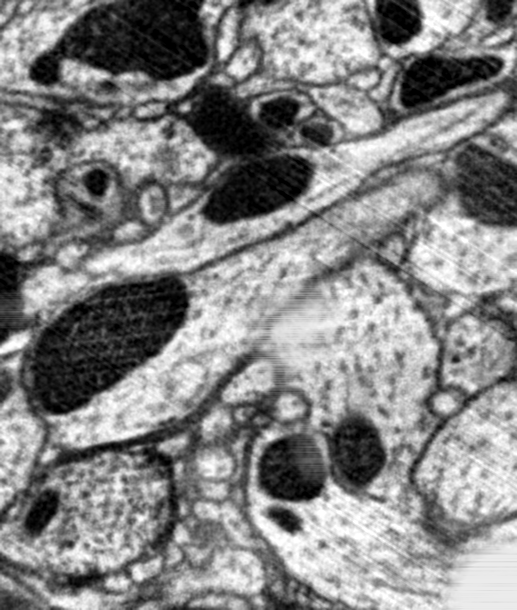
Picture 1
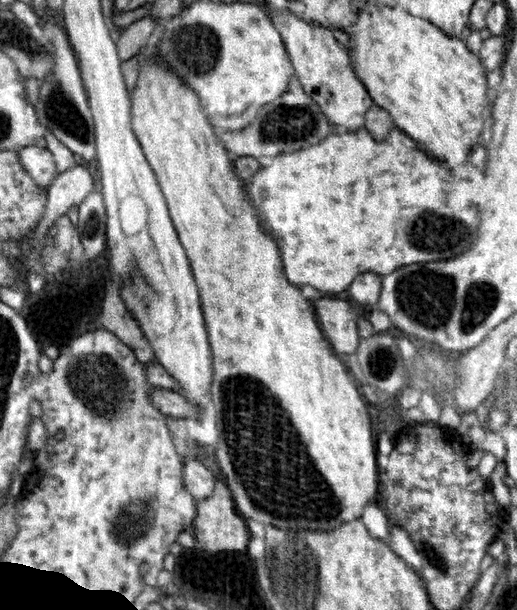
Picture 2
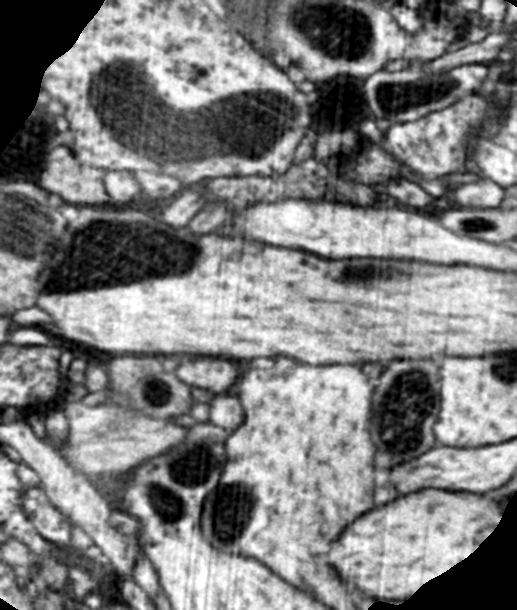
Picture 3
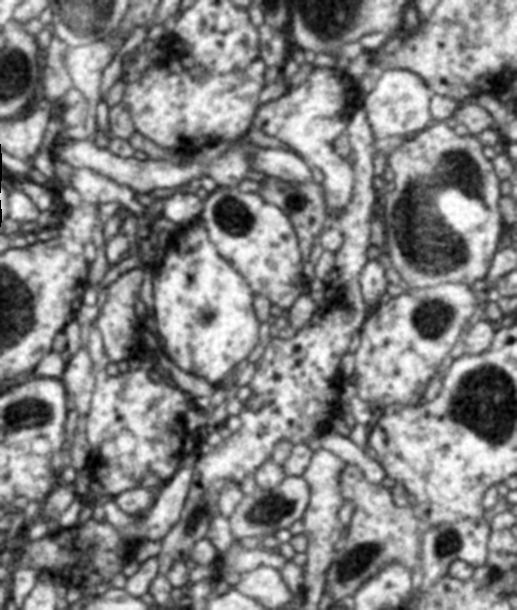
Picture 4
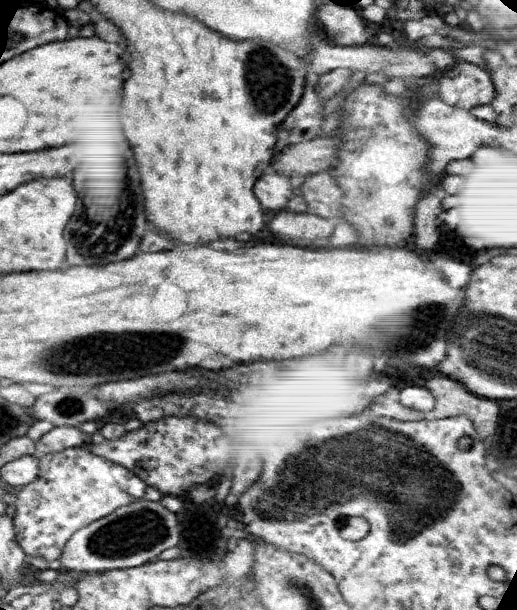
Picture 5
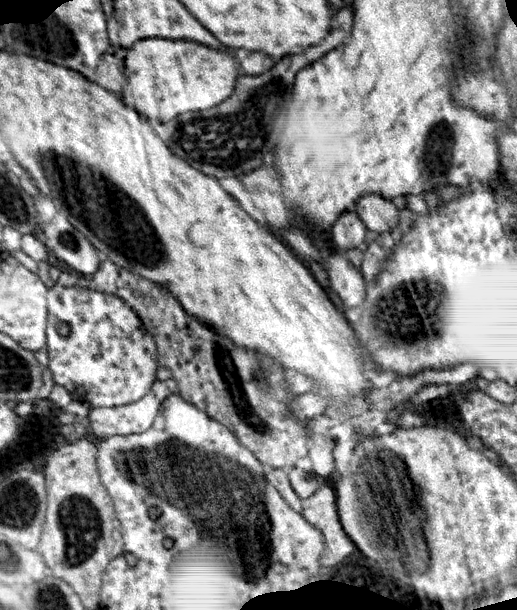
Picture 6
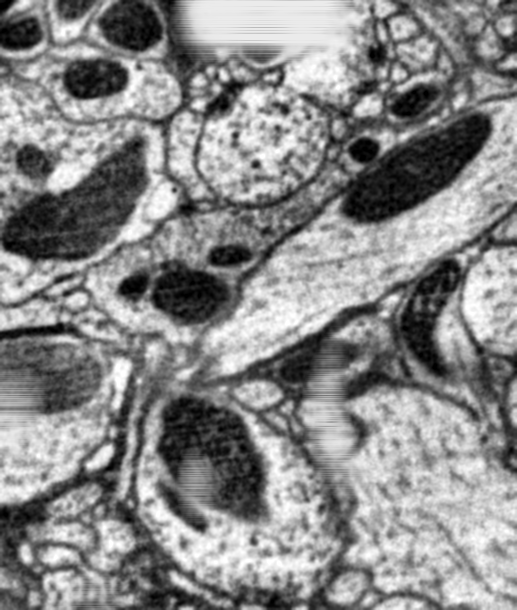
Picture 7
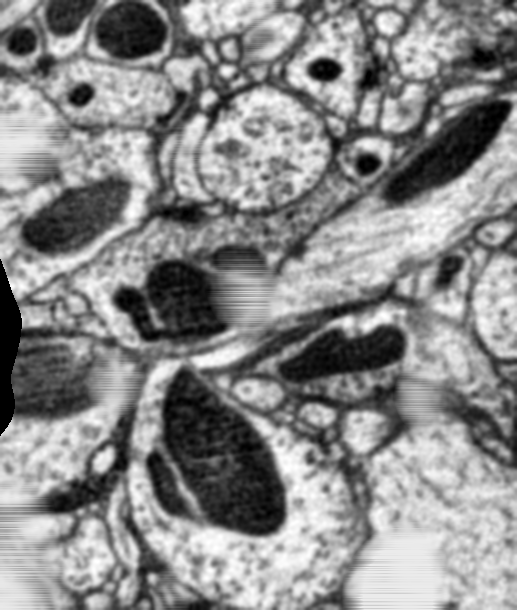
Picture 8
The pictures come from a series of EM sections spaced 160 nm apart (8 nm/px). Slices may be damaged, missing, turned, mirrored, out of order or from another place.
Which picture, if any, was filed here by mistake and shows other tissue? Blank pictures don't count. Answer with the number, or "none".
4

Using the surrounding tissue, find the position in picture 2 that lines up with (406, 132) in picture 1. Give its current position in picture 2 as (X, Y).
(109, 134)

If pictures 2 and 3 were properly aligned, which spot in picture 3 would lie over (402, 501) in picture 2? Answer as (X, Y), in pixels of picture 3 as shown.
(19, 348)

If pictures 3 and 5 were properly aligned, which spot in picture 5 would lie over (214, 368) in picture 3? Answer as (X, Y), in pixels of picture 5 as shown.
(294, 237)

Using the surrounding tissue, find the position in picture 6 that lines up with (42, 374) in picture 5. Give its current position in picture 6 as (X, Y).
(60, 194)

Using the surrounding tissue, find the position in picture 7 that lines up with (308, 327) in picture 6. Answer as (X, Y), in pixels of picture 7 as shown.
(224, 347)

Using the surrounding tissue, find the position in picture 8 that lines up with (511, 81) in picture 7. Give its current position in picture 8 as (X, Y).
(511, 81)

